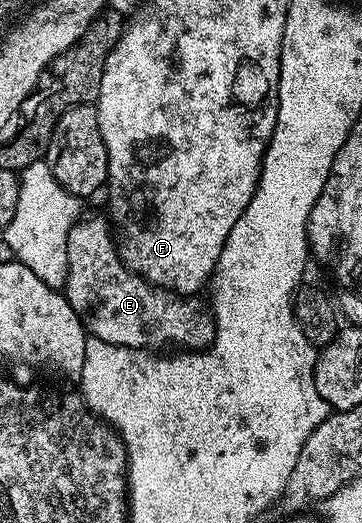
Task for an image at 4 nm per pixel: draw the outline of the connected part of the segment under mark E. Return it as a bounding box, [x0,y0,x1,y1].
[62,216,216,350]

